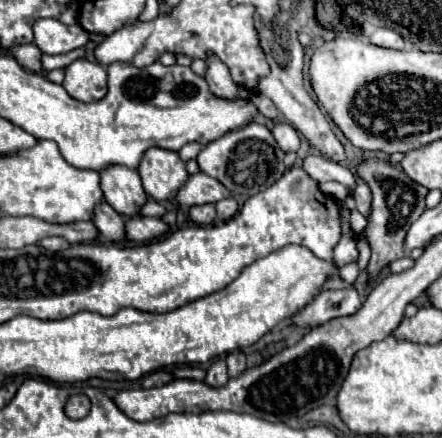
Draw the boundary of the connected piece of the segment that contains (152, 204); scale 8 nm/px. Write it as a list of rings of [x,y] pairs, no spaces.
[[[147,200],[143,206],[141,206],[141,216],[163,216],[167,212],[167,208],[165,206],[161,206],[161,204],[157,204],[155,200]]]

